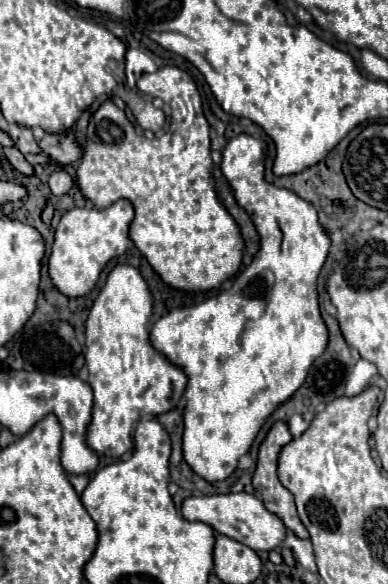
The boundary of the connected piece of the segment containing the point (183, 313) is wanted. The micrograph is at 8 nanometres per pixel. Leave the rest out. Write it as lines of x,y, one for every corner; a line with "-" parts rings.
238,135
234,139
228,141
228,145
224,147
222,151
222,163
220,163
220,169
222,169
222,175
228,179
232,191
234,191
234,197
236,197
236,203
248,213
248,217
252,219
258,235
260,235
260,247
252,259
252,263
234,279
232,287
228,291
220,291
218,295
206,299
206,303
198,303
198,305
192,305
192,307
180,307
180,309
174,309
170,313
166,313
164,317
160,317
152,327
150,327
150,343
152,347
162,353
172,365
180,367
186,377
188,377
188,385
186,385
186,407
184,407
184,433
182,433
182,455
184,455
184,461
190,465
190,469
194,473
198,473
202,479
206,481
222,481
226,477
230,477
236,469
236,463
238,459
248,453
248,449
252,447
252,441
256,437
256,433
260,431
260,427
264,425
266,417
280,405
284,403
288,397
294,395
294,391
304,383
306,379
306,373
312,365
312,361
326,349
326,339
328,339
328,331
326,331
326,325
322,323
322,317
320,317
320,309
318,309
318,297
316,297
316,277
324,265
324,259
326,259
326,253
328,253
328,247
330,247
330,237
326,235
326,231
320,227
318,223
318,215
316,215
316,209
306,203
304,199
300,199
296,193
288,191
288,189
280,189
280,187
274,187
270,183
264,181
264,143
250,137
250,135

